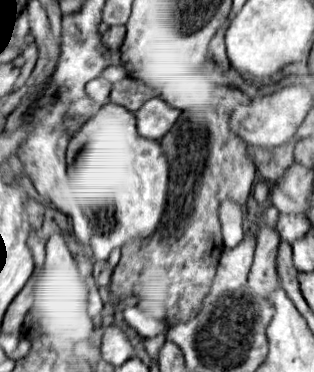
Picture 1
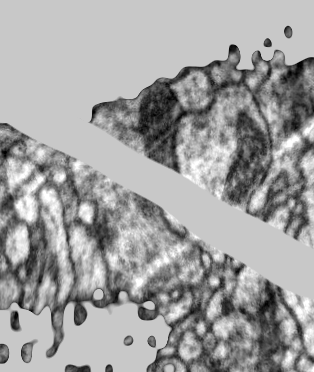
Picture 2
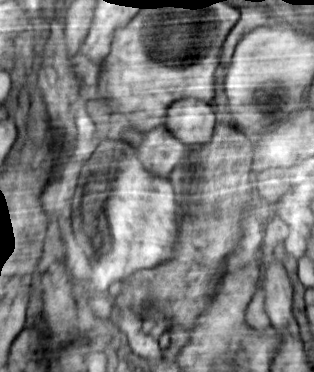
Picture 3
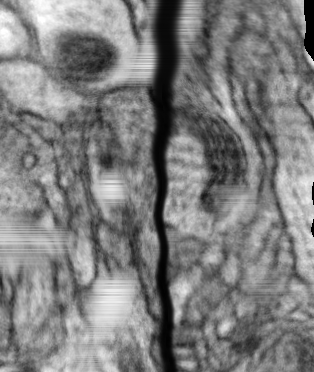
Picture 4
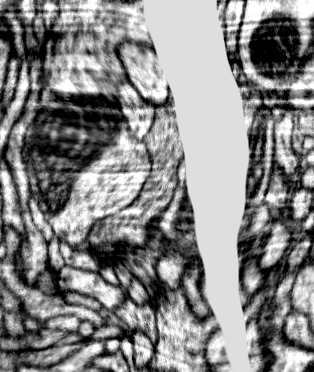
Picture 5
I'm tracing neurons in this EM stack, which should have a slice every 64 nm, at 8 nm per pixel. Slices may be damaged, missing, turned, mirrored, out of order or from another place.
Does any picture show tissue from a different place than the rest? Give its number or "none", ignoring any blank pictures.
none

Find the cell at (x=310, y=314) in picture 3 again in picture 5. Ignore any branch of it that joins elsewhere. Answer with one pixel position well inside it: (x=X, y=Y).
(x=313, y=291)

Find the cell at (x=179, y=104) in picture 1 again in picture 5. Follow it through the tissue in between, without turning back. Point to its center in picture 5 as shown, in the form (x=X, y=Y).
(x=147, y=72)

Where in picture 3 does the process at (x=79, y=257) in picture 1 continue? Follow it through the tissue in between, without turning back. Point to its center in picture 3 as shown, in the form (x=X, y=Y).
(x=91, y=327)

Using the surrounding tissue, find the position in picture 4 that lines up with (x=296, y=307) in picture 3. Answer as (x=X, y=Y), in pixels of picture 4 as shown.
(x=64, y=263)

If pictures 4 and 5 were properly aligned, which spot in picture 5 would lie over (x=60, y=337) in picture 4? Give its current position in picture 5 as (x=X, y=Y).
(x=289, y=323)

